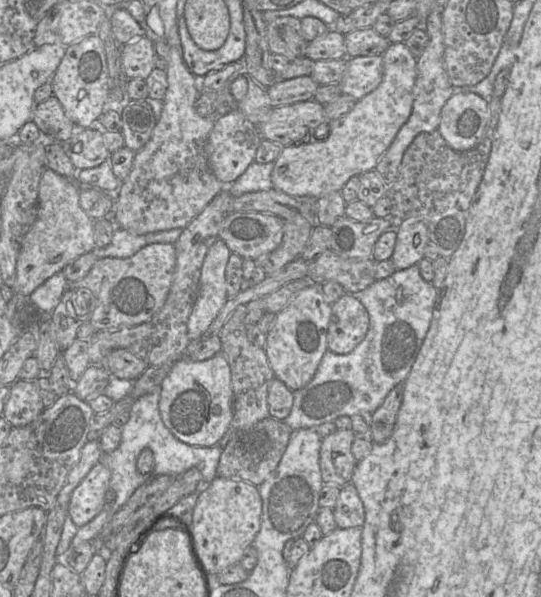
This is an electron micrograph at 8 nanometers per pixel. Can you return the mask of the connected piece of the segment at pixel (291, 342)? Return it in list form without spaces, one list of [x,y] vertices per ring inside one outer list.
[[[309,284],[293,295],[289,304],[276,315],[274,327],[266,334],[266,352],[269,365],[276,378],[290,390],[304,388],[314,377],[328,350],[327,331],[332,314],[321,285]]]

